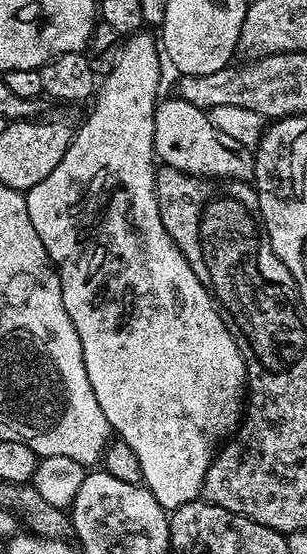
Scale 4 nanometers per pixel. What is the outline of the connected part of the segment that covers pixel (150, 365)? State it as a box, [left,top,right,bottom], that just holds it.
[25,32,247,511]

